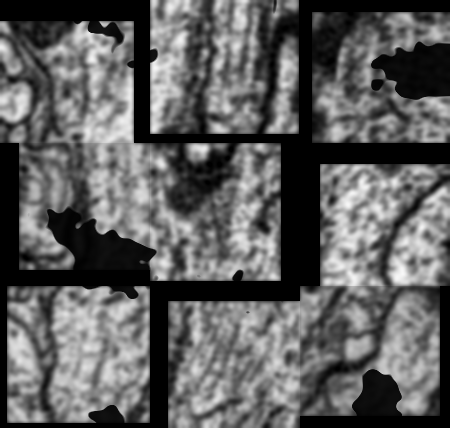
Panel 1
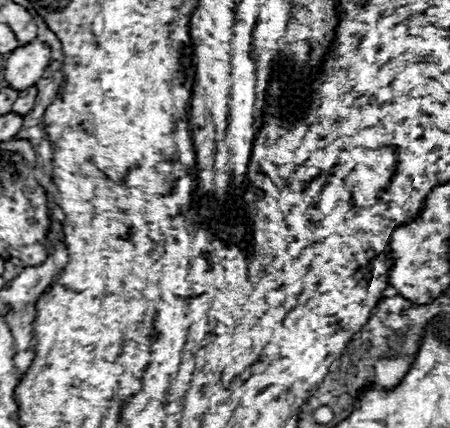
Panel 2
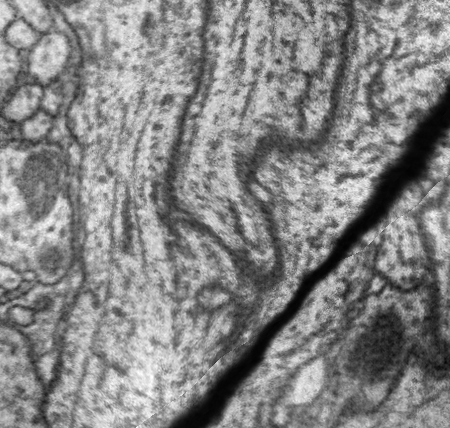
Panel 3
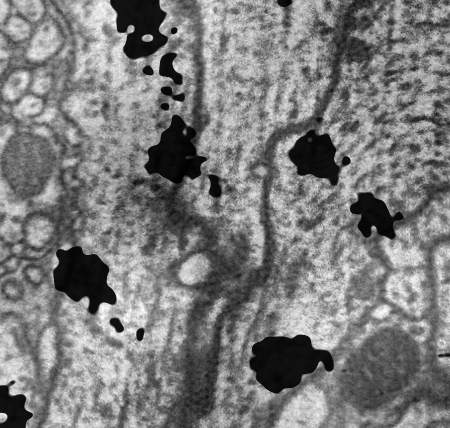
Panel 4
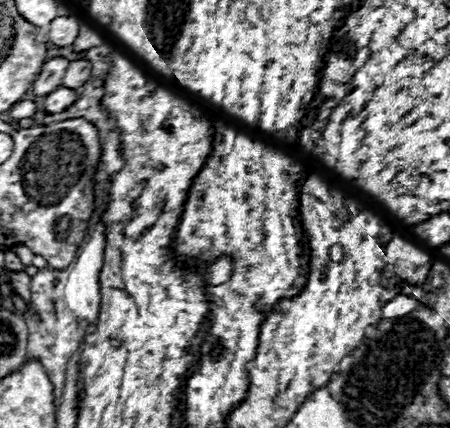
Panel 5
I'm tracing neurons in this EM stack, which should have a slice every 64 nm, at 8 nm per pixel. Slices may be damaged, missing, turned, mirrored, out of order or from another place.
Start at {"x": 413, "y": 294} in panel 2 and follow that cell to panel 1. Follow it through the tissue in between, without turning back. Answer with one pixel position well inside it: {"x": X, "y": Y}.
{"x": 420, "y": 266}

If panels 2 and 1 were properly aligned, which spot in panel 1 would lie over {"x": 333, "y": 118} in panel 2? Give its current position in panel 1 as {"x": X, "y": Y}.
{"x": 356, "y": 100}

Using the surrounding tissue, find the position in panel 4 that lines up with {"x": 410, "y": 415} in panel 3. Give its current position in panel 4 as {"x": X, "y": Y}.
{"x": 419, "y": 425}

